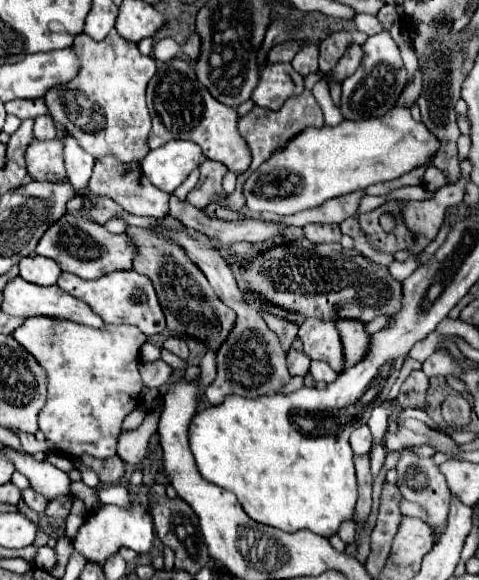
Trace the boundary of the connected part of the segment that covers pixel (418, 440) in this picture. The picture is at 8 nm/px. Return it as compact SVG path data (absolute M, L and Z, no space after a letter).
M415 418L405 420L399 426L397 434L387 432L387 436L385 436L387 450L405 450L405 448L413 448L413 446L423 446L423 444L429 444L437 452L443 452L449 456L455 456L461 452L459 444L453 438L449 438L447 434L443 434L439 430L429 428L425 422L415 420Z

